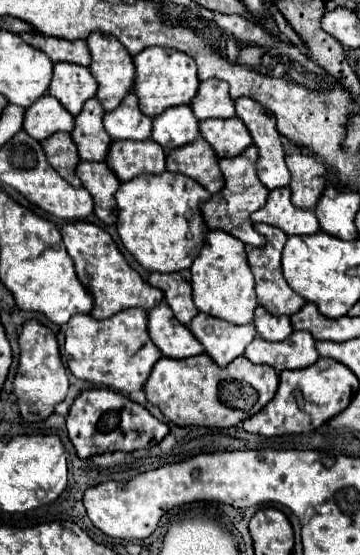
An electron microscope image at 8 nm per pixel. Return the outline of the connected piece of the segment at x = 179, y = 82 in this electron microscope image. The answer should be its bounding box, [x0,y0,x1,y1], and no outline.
[132,49,200,117]

